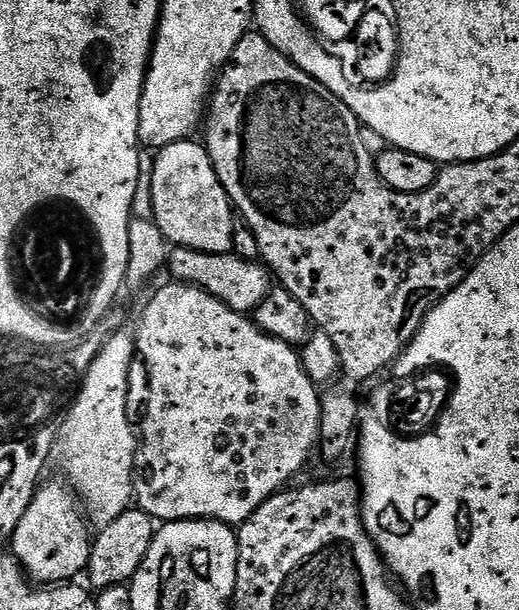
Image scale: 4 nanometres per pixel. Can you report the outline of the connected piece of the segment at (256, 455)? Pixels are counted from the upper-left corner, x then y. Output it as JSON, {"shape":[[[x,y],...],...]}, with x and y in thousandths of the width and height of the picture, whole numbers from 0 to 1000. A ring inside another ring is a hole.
{"shape":[[[343,461],[324,462],[324,470],[314,470],[291,492],[283,497],[283,505],[276,510],[276,520],[268,526],[268,543],[258,548],[260,551],[260,572],[266,587],[276,589],[276,595],[283,600],[283,689],[276,693],[276,707],[272,700],[272,738],[264,746],[264,779],[260,787],[260,808],[256,813],[258,823],[264,826],[266,836],[276,838],[283,844],[289,844],[293,851],[301,854],[312,854],[314,857],[339,857],[351,851],[414,851],[422,857],[434,857],[439,861],[464,861],[482,848],[487,841],[495,841],[495,834],[514,820],[524,818],[528,811],[538,810],[555,797],[553,792],[592,757],[597,756],[599,746],[609,744],[611,728],[615,725],[615,698],[618,697],[618,670],[622,669],[618,659],[618,641],[603,623],[597,621],[595,611],[584,603],[584,595],[578,589],[578,577],[561,564],[541,559],[534,552],[514,549],[501,536],[491,530],[489,521],[478,520],[470,511],[451,510],[441,507],[441,500],[434,500],[426,493],[418,493],[418,487],[410,487],[403,480],[395,480],[395,474],[385,470],[374,470],[362,464],[349,464]]]}

